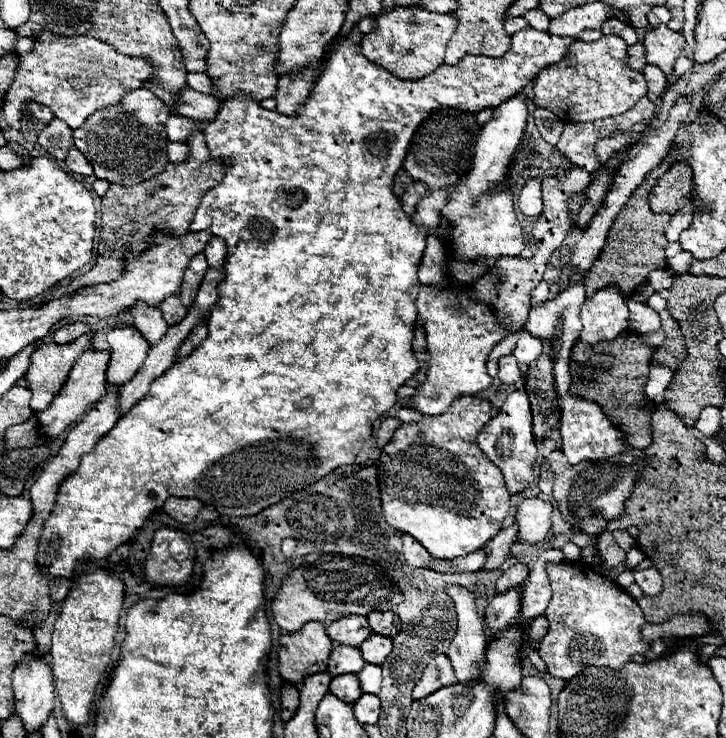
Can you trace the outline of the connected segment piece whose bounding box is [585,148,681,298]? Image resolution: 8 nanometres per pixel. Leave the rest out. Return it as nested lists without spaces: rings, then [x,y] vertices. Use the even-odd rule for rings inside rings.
[[[671,148],[669,154],[663,158],[663,162],[641,182],[639,190],[635,190],[631,194],[631,198],[625,202],[625,206],[617,214],[599,258],[595,260],[595,264],[591,266],[591,270],[585,276],[587,298],[593,296],[593,292],[603,290],[607,286],[617,286],[625,296],[631,296],[637,286],[647,282],[647,276],[651,270],[667,268],[667,262],[665,262],[665,246],[667,246],[665,228],[667,228],[671,216],[651,212],[649,192],[657,184],[657,180],[671,168],[671,164],[675,164],[679,160],[679,156],[681,156],[679,148]]]

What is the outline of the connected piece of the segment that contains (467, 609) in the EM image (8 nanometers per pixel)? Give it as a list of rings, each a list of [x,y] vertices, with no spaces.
[[[449,586],[447,592],[459,614],[459,628],[451,640],[447,656],[453,664],[457,682],[471,682],[481,676],[485,664],[487,636],[483,630],[483,620],[477,614],[473,594],[461,586]]]

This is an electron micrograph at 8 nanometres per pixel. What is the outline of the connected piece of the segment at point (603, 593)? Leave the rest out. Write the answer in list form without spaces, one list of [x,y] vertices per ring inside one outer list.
[[[559,562],[547,566],[549,582],[553,588],[553,598],[547,608],[547,622],[549,630],[539,646],[539,656],[547,664],[547,672],[561,680],[571,680],[587,666],[607,666],[613,670],[621,670],[633,654],[645,654],[649,650],[649,642],[641,638],[641,626],[645,622],[643,612],[639,604],[633,600],[633,596],[623,590],[617,582],[607,580],[599,570],[595,570],[587,562]]]

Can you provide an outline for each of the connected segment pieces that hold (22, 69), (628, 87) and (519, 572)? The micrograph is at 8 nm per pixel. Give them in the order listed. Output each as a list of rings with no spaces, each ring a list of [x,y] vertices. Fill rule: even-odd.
[[[53,32],[35,34],[35,48],[27,54],[17,54],[19,64],[9,92],[5,94],[3,114],[9,128],[20,130],[21,112],[25,104],[39,102],[63,120],[69,128],[79,128],[95,110],[115,106],[131,90],[143,88],[153,80],[155,70],[143,58],[119,54],[111,44],[91,36],[55,36]]]
[[[603,36],[595,42],[575,40],[563,62],[545,68],[535,78],[533,104],[551,110],[561,122],[591,122],[623,114],[647,94],[645,78],[627,68],[625,60],[627,44],[619,36]]]
[[[517,562],[517,564],[511,566],[509,570],[505,570],[505,572],[501,574],[501,578],[497,580],[497,594],[503,594],[503,592],[507,592],[507,590],[511,590],[511,588],[521,586],[521,584],[525,582],[527,574],[529,574],[529,568],[527,568],[525,564]]]

